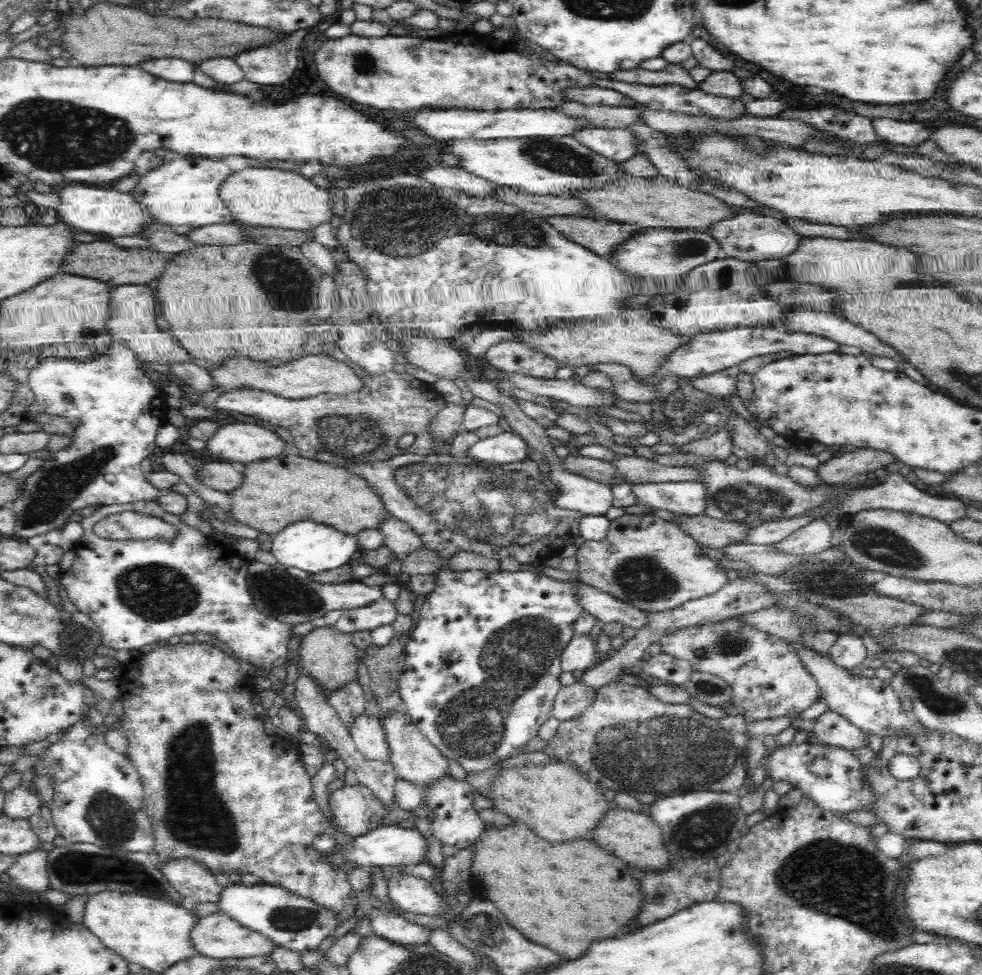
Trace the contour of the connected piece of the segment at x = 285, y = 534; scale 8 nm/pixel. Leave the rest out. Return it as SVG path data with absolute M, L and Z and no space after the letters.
M312 519L296 521L272 536L271 553L278 564L294 567L308 573L322 573L337 569L350 562L359 550L356 536L344 534L332 526L314 522Z

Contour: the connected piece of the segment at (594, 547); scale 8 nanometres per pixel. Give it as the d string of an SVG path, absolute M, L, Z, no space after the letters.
M628 514L609 520L606 536L600 540L586 540L578 547L575 560L578 564L578 582L606 591L626 604L644 613L662 612L680 606L683 602L714 594L724 584L724 572L708 558L698 554L698 545L677 523L654 515Z

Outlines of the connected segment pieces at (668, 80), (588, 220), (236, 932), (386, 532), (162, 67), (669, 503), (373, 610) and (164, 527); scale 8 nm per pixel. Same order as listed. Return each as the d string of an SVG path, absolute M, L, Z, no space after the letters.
M670 63L660 70L643 69L641 66L636 69L620 69L616 71L614 76L615 82L640 83L648 86L669 84L692 86L692 80L688 78L688 74L682 70L682 67Z
M552 216L545 220L570 242L584 246L586 250L602 257L609 256L616 246L644 230L634 224L618 223L597 216Z
M213 913L199 918L190 930L190 941L196 947L196 954L214 959L269 956L277 948L276 943L266 938L265 935L254 932L249 927L242 926L238 921L222 913Z
M388 515L376 529L382 535L383 545L400 560L423 544L408 523L392 515Z
M150 57L149 60L142 61L138 65L142 70L148 72L148 74L178 83L193 82L192 72L196 68L196 64L174 57Z
M697 481L649 482L631 485L635 504L676 513L703 514L706 504L704 487Z
M374 599L370 604L342 610L339 621L334 626L342 633L352 634L355 631L372 631L379 626L390 625L396 618L394 605L388 599Z
M134 511L106 516L94 524L93 531L106 540L165 540L172 544L178 538L178 529L174 525Z

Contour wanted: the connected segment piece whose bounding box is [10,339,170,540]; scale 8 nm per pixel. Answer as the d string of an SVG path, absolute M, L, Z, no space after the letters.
M121 339L113 340L108 348L108 352L103 352L102 354L91 355L90 359L70 359L61 357L46 357L42 359L42 362L30 372L30 382L28 382L32 391L33 400L29 404L29 407L25 408L25 416L38 416L38 414L48 414L48 415L62 415L69 420L75 420L82 423L77 427L76 432L70 437L70 444L60 448L58 451L50 453L46 458L42 458L42 463L34 472L32 472L25 481L22 483L22 494L20 497L16 498L14 502L10 503L12 512L15 516L15 531L13 532L13 537L19 540L32 538L40 534L50 532L54 529L59 529L66 524L69 516L72 516L76 510L80 510L85 506L92 505L113 505L113 504L124 504L131 503L134 501L151 501L155 504L155 501L160 496L160 490L157 487L150 486L148 479L145 478L144 471L140 464L145 458L149 458L157 447L155 445L155 438L157 436L157 431L161 429L167 423L166 413L170 409L168 403L166 403L166 398L162 398L162 392L154 390L148 382L148 378L144 376L144 372L140 370L138 362L136 362L136 354L126 346L125 342Z

